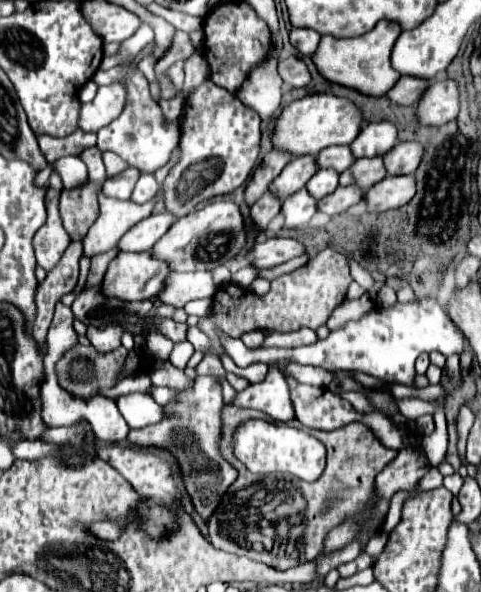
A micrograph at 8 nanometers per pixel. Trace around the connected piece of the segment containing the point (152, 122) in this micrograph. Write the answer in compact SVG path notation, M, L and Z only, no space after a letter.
M151 42L135 57L133 63L117 65L109 71L95 73L95 81L99 85L103 85L103 81L123 83L127 89L127 101L123 113L115 121L97 131L97 147L101 151L117 153L123 161L129 163L129 167L135 167L141 173L155 173L159 167L163 167L169 161L173 147L179 143L179 131L173 125L165 125L159 105L149 95L149 83L145 75L139 71L139 62L143 57L152 56L153 50L154 43Z

